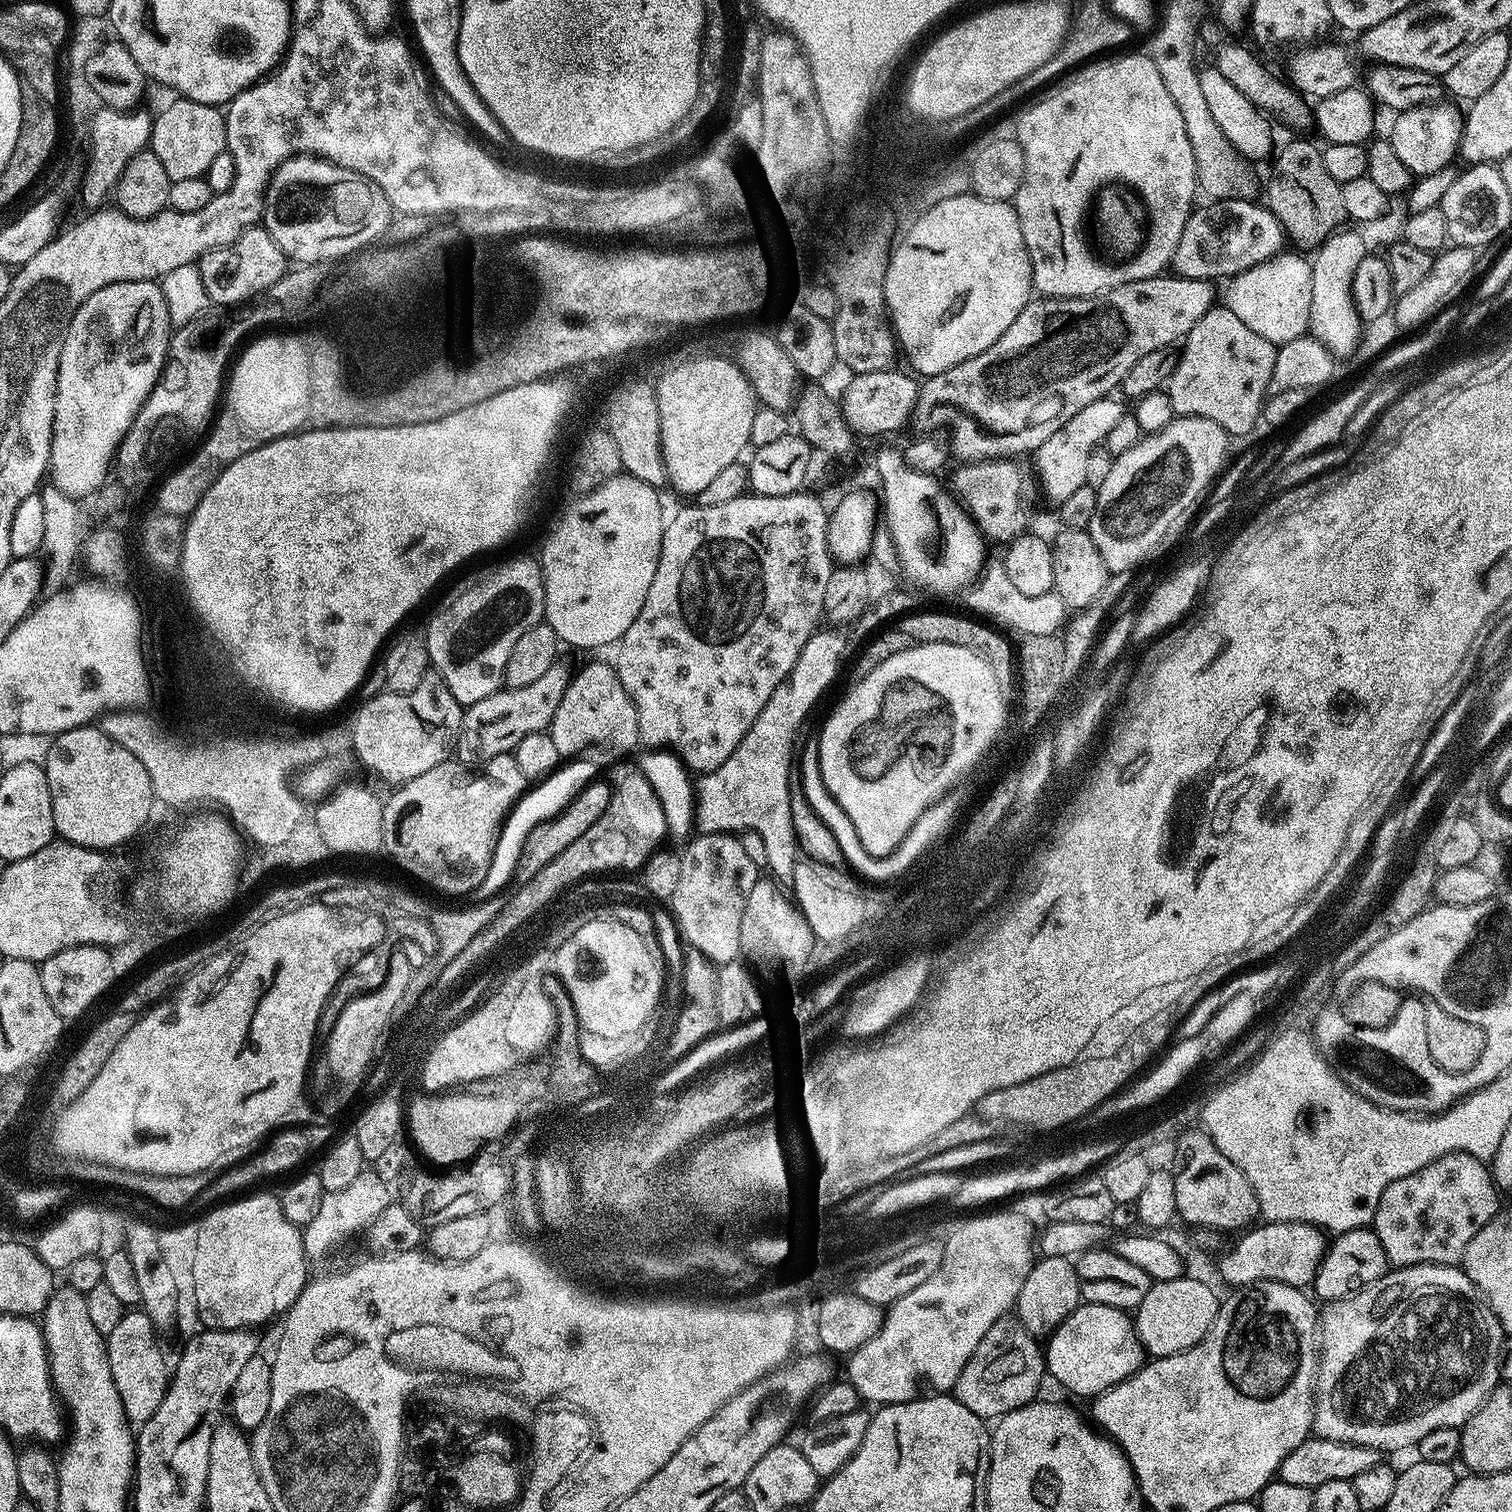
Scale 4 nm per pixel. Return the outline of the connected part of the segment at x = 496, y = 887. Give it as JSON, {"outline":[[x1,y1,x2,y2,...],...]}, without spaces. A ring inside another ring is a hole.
{"outline":[[596,754,575,757,563,763,551,775,527,789,516,802,515,807,508,813,508,817,501,825,501,830,497,836,495,852,491,858,490,870,487,871,486,878,468,894,469,901,480,904,482,901,495,899,498,893,516,873,517,862,523,850,524,842,528,834,540,823,551,820,560,815,563,810,579,795,587,784,592,782,603,771,602,760]]}

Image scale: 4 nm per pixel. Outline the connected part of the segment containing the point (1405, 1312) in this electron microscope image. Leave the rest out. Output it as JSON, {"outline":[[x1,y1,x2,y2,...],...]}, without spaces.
{"outline":[[1415,1264,1409,1268,1397,1268,1395,1270,1389,1270,1388,1273,1381,1278,1381,1280,1375,1280,1373,1284,1364,1285,1364,1289,1360,1292,1356,1292,1352,1296,1348,1296,1345,1300,1334,1300,1323,1305,1322,1311,1319,1313,1320,1318,1320,1366,1318,1369,1318,1375,1316,1377,1316,1395,1314,1397,1314,1432,1315,1435,1326,1438,1327,1440,1333,1440,1334,1442,1350,1442,1351,1444,1357,1444,1358,1446,1370,1446,1375,1448,1377,1452,1381,1454,1387,1454,1387,1452,1396,1452,1399,1448,1408,1448,1411,1446,1419,1445,1422,1438,1426,1438,1426,1434,1430,1434,1430,1430,1438,1430,1439,1428,1458,1428,1464,1427,1464,1423,1471,1416,1474,1415,1484,1404,1484,1399,1493,1392,1496,1385,1501,1383,1502,1377,1500,1375,1500,1365,1502,1363,1502,1353,1506,1347,1506,1333,1504,1327,1500,1324,1500,1320,1494,1314,1494,1310,1489,1306,1488,1301,1479,1290,1476,1289,1475,1282,1467,1276,1463,1267,1453,1266,1451,1264]]}

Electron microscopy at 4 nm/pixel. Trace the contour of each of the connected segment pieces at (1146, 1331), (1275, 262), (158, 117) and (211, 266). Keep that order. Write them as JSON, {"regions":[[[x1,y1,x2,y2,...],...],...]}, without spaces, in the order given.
{"regions":[[[1181,1274,1173,1280,1158,1280,1134,1310,1136,1336,1149,1357,1169,1356,1190,1350,1210,1330,1220,1309,1217,1289]],[[1288,255,1271,256,1266,262,1258,262,1258,266,1250,266,1245,272,1231,277,1223,300,1239,320,1254,330,1254,334,1277,346,1305,335,1310,318,1311,259]],[[176,98,173,104,168,104,160,113,155,113,150,150,158,158,158,162,162,162,166,174,173,181,207,177,210,162,214,162,218,154,225,152,227,146,224,114,219,107]],[[249,226,228,247,215,248,206,254,202,254,198,261,198,269,202,278,202,286,206,286,206,294,213,305,237,306,267,293,272,284,278,282,284,276,286,257,282,249,272,241,265,228,262,226]]]}

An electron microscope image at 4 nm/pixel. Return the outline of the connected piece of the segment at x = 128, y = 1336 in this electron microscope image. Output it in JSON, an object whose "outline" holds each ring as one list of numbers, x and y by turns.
{"outline":[[128,1310,106,1338,111,1373,114,1374,124,1412,134,1424,144,1423,154,1416,168,1389,170,1366,166,1364,158,1335,156,1325,147,1314,142,1310]]}

